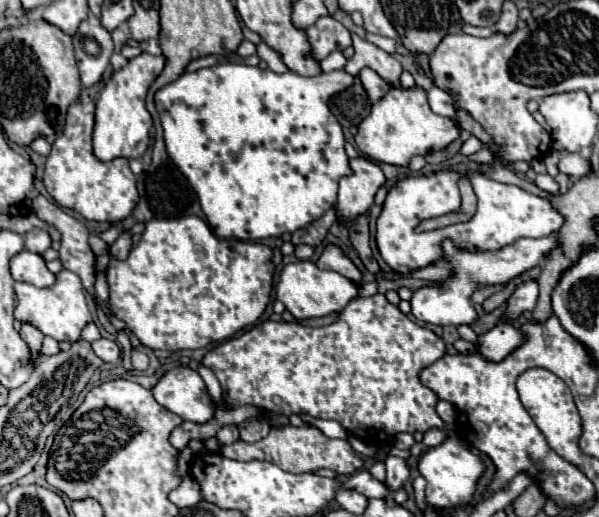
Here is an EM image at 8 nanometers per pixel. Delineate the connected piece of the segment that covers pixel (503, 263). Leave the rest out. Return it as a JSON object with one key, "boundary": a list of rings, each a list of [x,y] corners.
{"boundary":[[[541,237],[541,239],[519,239],[513,245],[507,245],[499,251],[481,251],[481,253],[469,253],[459,251],[451,241],[443,241],[445,259],[453,265],[455,277],[447,279],[439,287],[421,287],[411,297],[411,313],[415,319],[423,323],[433,325],[473,325],[477,321],[477,311],[471,305],[471,293],[481,285],[495,285],[495,283],[507,283],[513,277],[541,265],[551,249],[557,249],[559,241],[557,237]]]}

